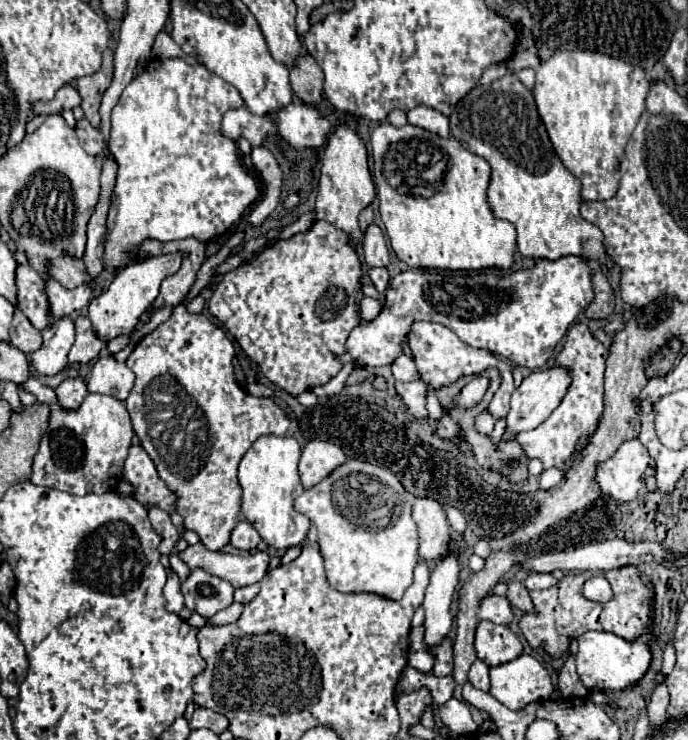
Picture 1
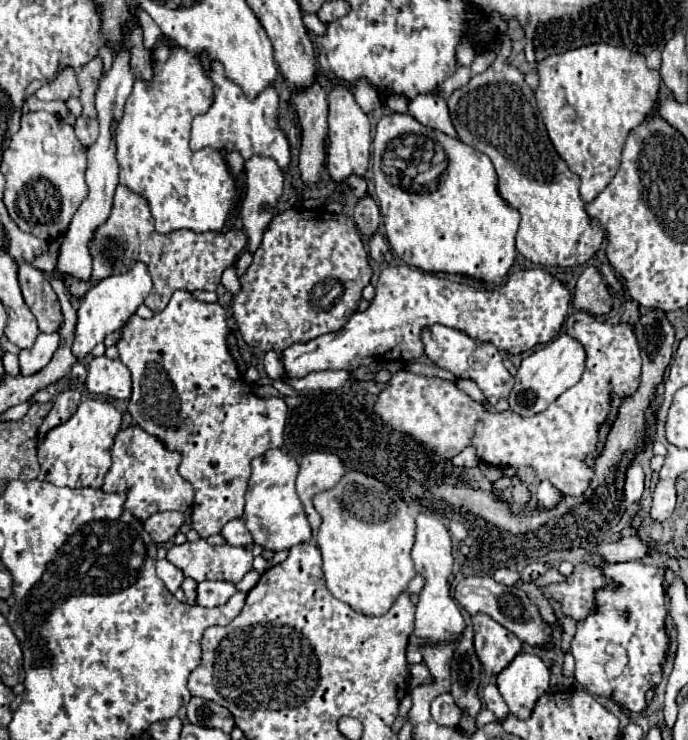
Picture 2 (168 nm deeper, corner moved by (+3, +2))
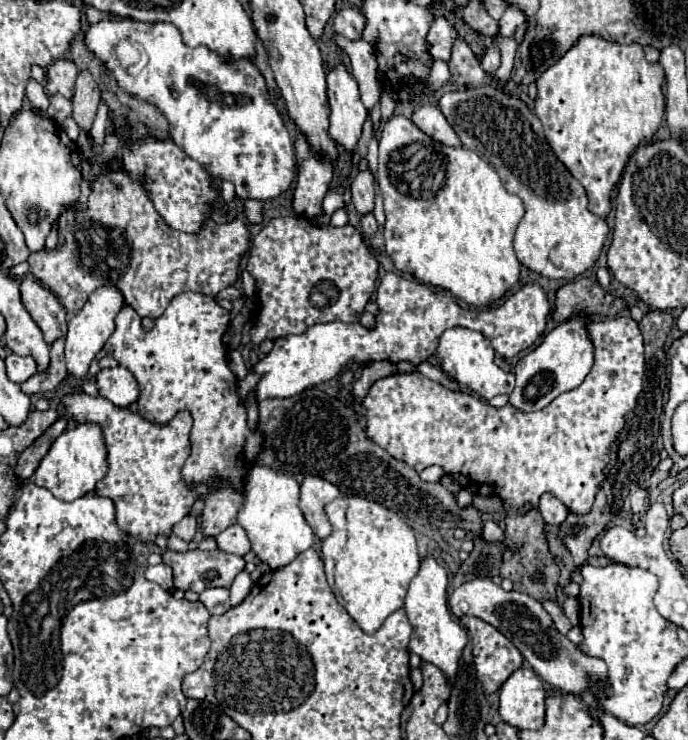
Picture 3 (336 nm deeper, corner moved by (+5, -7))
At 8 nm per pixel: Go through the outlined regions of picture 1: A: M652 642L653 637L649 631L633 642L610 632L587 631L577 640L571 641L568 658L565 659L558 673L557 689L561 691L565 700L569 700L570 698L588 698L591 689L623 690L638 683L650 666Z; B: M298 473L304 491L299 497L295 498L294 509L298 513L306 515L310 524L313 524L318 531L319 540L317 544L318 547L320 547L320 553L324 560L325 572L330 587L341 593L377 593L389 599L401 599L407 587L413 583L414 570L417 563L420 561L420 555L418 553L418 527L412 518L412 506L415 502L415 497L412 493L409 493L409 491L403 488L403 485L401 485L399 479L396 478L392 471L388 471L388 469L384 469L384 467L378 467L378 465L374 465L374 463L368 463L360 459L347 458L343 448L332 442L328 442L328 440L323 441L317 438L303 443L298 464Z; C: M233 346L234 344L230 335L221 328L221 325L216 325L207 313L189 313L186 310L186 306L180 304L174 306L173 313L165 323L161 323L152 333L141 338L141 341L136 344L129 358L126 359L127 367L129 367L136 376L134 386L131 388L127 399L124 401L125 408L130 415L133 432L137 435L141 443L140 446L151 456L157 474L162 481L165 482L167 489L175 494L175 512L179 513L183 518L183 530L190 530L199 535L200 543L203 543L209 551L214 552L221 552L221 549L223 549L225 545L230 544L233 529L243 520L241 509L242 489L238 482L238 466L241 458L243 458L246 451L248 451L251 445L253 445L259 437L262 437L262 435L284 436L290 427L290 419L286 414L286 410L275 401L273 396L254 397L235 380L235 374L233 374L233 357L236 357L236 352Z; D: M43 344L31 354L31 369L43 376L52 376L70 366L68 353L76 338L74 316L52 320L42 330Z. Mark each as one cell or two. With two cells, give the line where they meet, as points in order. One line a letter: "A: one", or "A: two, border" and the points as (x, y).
A: two, border (577, 640), (577, 650), (573, 656), (576, 674), (581, 682), (590, 689)
B: two, border (348, 458), (325, 478), (304, 490)
C: one
D: one

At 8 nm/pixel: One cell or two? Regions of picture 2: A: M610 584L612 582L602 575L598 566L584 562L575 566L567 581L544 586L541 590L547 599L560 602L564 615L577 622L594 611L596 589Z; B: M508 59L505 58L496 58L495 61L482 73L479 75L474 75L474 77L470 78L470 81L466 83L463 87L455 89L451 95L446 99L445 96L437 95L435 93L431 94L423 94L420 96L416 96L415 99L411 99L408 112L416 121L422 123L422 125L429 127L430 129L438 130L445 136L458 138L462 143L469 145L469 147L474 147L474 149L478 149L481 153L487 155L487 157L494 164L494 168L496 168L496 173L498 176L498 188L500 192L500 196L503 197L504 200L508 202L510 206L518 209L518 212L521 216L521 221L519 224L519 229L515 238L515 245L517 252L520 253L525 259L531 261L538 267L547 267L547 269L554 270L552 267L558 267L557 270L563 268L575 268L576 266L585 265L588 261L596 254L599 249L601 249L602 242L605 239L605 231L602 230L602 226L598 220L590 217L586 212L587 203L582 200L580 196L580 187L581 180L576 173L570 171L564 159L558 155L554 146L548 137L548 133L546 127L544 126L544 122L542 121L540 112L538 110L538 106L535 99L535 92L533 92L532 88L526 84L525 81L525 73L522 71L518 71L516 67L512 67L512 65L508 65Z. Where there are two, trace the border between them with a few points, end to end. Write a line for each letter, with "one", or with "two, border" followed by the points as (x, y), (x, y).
A: one
B: two, border (446, 99), (449, 117), (457, 137)

